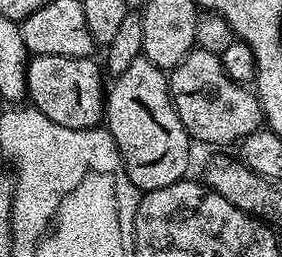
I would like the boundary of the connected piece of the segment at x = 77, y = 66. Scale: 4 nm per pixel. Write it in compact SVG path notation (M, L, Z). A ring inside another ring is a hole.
M35 55L29 60L27 69L27 99L33 108L43 117L51 117L55 125L63 125L67 129L83 129L90 131L105 118L105 100L107 98L107 83L101 80L103 67L96 58L90 57L51 57L50 55Z

